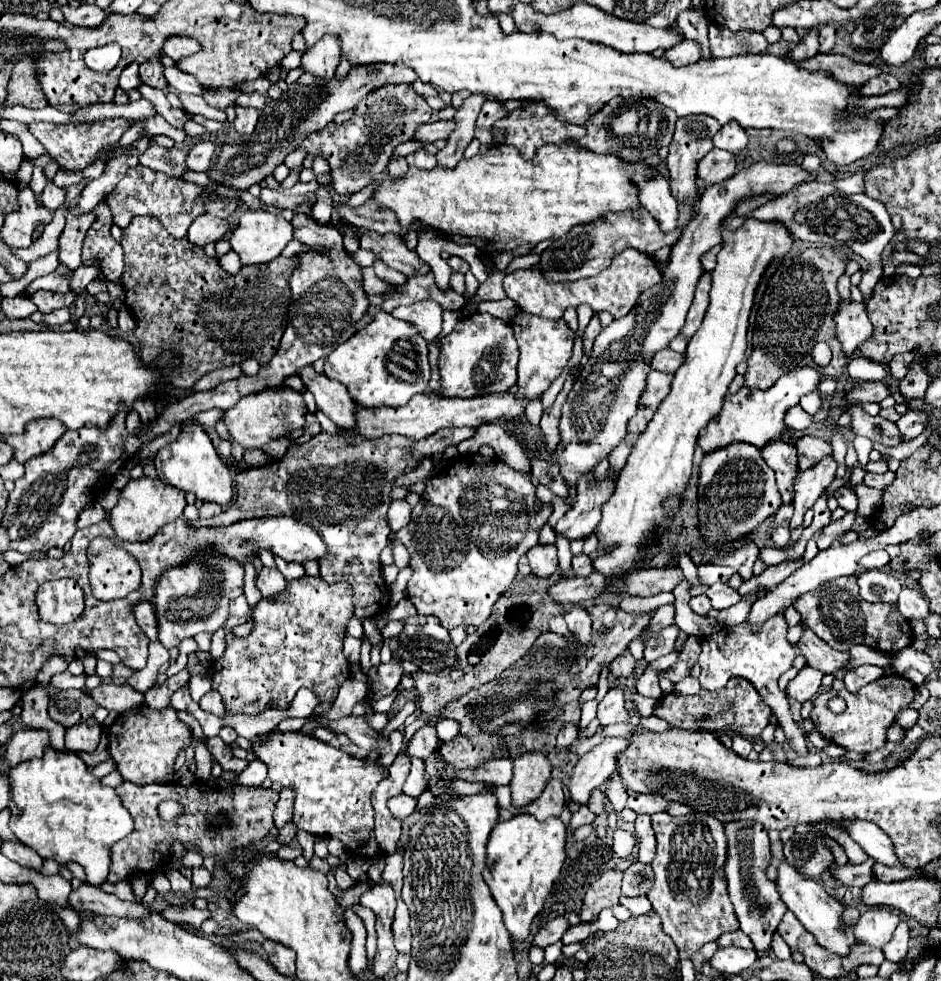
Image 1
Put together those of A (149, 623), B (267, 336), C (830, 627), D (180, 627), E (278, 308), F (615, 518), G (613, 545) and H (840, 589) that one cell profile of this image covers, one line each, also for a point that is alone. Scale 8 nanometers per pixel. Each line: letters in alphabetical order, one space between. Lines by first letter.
A
B E
C H
D
F G

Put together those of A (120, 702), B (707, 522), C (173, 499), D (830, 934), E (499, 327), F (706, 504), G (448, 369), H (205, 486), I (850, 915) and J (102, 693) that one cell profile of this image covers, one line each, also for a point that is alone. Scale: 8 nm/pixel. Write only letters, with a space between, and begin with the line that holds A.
A J
B F
C
D
E G
H
I

